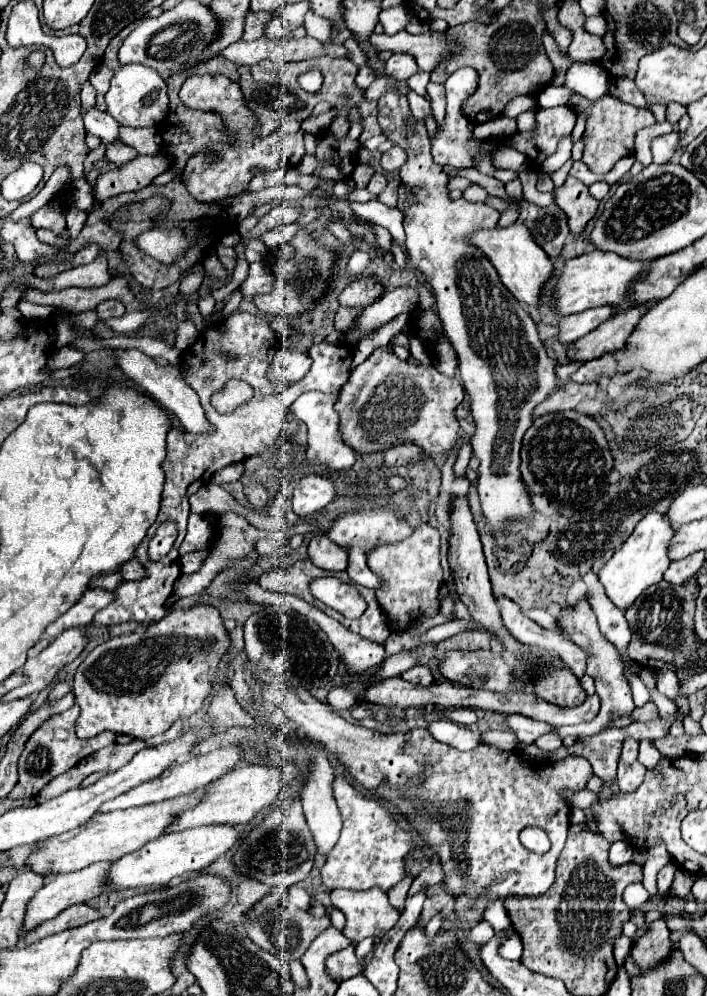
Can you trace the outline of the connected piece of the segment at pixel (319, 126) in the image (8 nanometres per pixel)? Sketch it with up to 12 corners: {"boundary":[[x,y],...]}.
{"boundary":[[334,108],[311,115],[301,129],[318,135],[329,127],[337,113]]}

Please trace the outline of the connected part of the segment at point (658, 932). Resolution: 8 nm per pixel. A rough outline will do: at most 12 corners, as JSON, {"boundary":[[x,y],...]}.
{"boundary":[[665,918],[633,944],[639,972],[657,968],[675,948]]}

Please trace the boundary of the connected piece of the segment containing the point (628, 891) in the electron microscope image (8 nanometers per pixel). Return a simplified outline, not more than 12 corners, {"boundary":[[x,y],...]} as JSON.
{"boundary":[[643,884],[625,888],[623,898],[629,908],[637,908],[649,900]]}

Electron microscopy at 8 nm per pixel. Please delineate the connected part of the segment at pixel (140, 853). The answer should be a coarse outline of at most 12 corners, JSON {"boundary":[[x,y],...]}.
{"boundary":[[235,824],[163,834],[109,870],[109,888],[165,886],[241,838]]}

